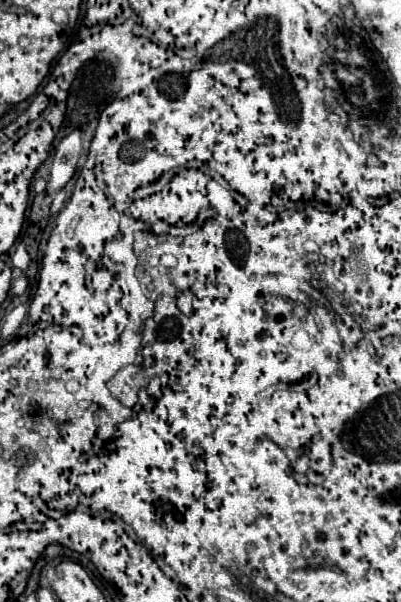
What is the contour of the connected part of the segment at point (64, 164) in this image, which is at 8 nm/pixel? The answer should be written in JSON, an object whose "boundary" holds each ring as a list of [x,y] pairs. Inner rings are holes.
{"boundary":[[[75,130],[69,136],[65,136],[59,142],[59,146],[55,148],[51,176],[47,182],[47,186],[51,190],[55,190],[55,192],[61,190],[73,178],[79,154],[81,154],[81,134],[79,134],[79,130]]]}

